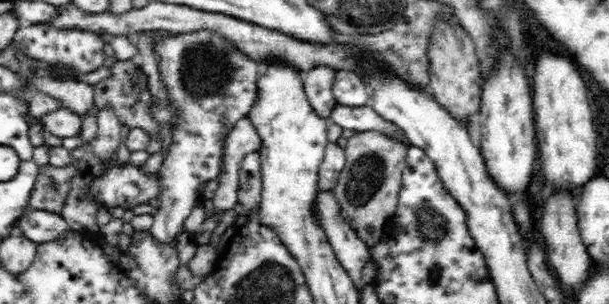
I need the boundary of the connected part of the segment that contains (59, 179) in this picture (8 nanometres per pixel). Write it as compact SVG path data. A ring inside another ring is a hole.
M77 160L63 167L55 167L50 163L39 167L39 175L34 183L28 201L28 208L61 213L71 189L71 181L77 173Z

